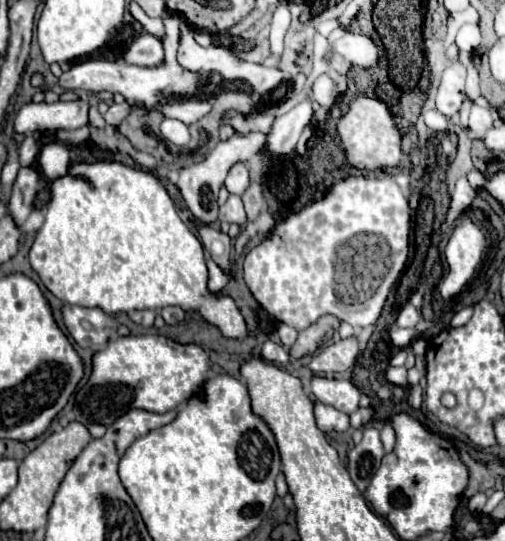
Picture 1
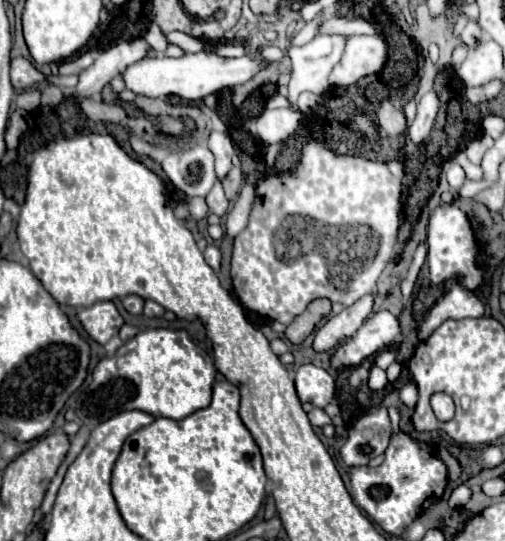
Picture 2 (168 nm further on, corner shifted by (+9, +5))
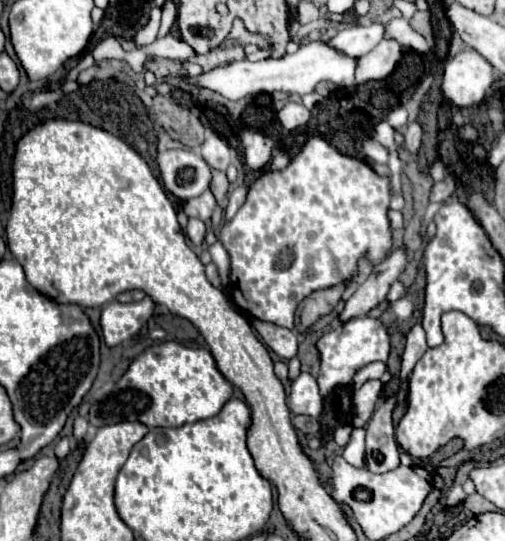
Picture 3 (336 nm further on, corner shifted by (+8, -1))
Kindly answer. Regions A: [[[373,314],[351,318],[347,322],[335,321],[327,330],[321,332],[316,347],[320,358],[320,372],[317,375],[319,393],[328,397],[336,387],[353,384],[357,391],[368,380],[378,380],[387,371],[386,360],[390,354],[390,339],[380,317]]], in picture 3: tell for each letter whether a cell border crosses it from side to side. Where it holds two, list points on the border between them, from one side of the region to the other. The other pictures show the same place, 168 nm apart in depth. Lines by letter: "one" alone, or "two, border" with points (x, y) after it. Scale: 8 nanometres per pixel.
A: two, border (385, 363), (380, 360), (370, 361), (352, 376), (351, 381)

